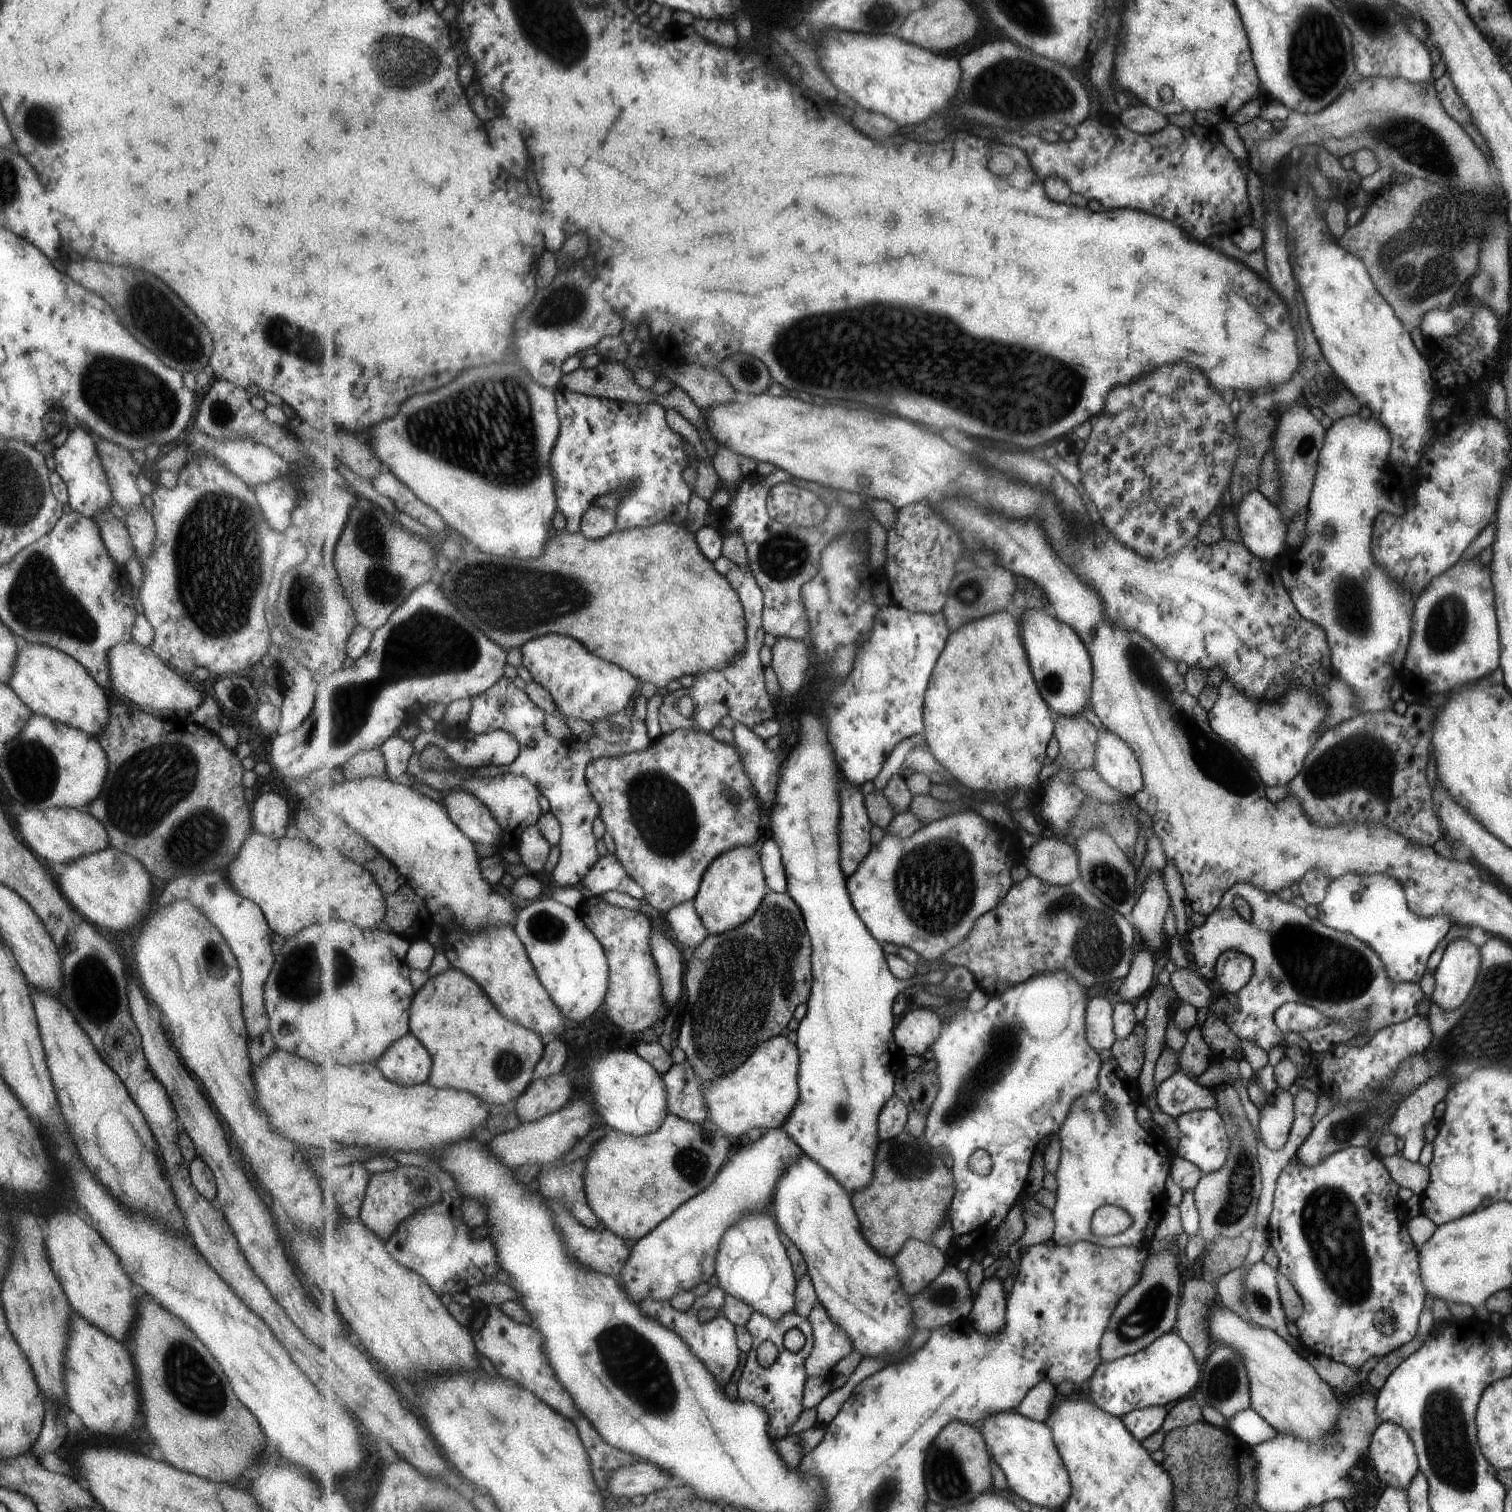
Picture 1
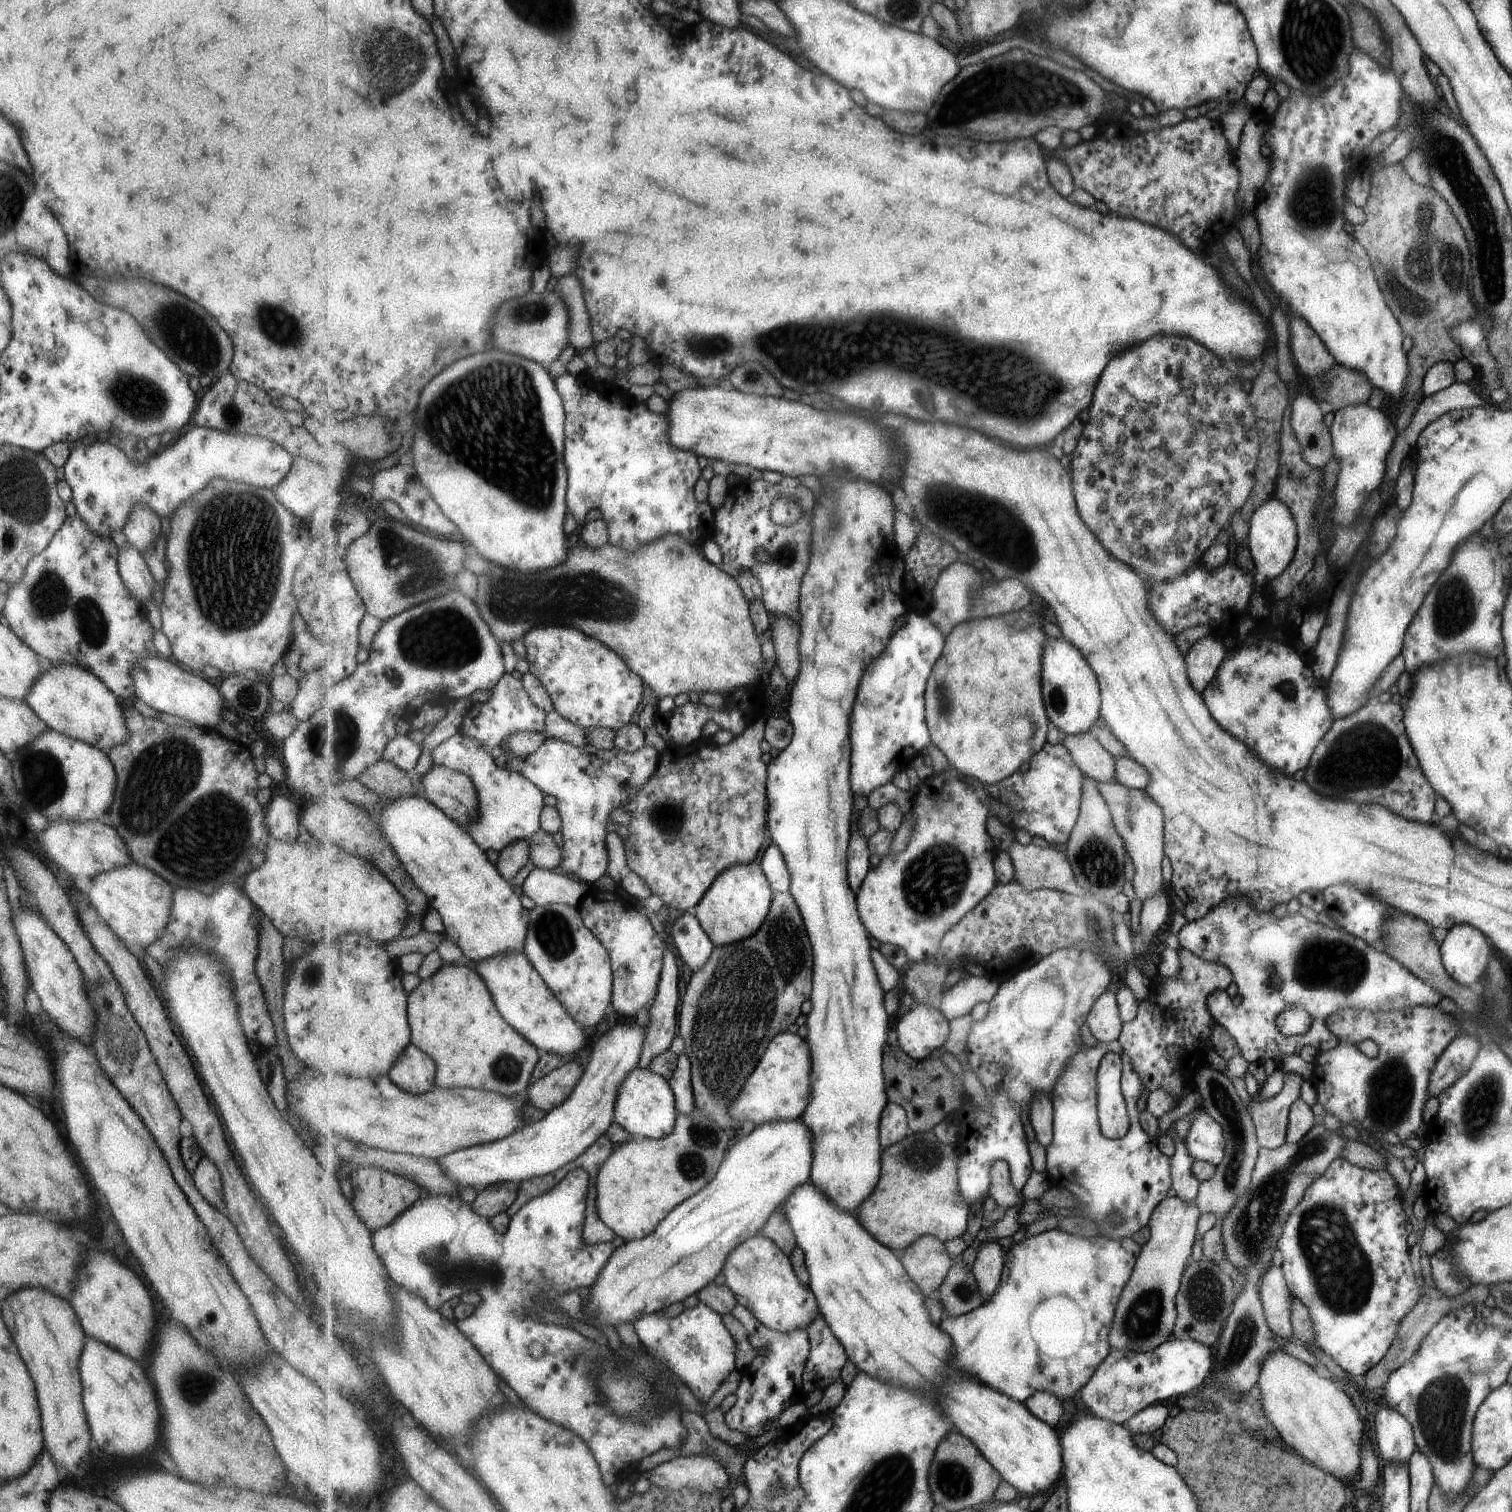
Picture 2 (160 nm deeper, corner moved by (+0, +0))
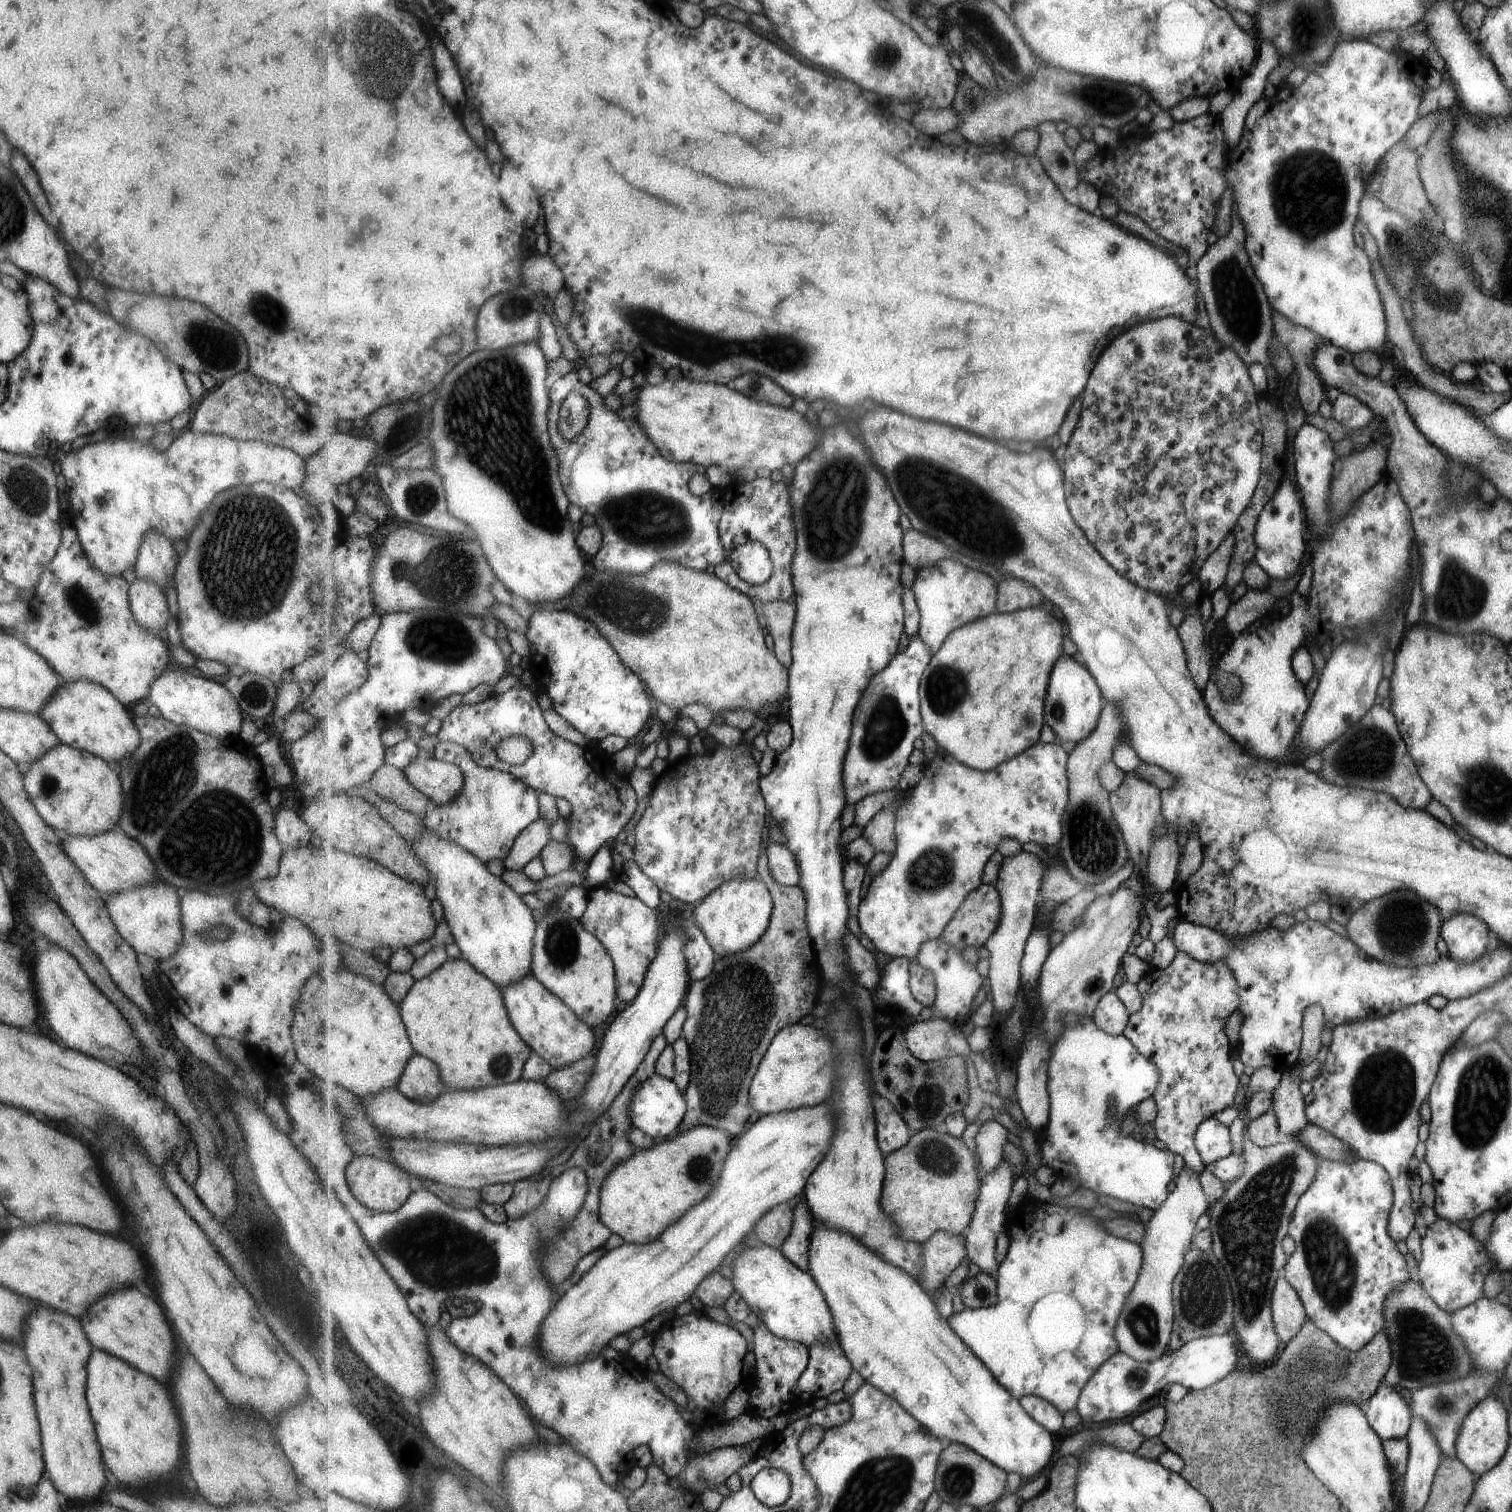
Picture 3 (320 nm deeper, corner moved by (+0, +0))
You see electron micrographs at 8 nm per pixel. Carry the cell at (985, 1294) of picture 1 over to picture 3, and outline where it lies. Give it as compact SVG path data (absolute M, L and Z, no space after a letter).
M1007 1158L991 1174L984 1173L982 1177L978 1207L974 1213L974 1220L971 1222L969 1233L966 1236L966 1244L972 1264L977 1265L983 1273L989 1274L989 1276L997 1276L1002 1263L997 1262L995 1246L997 1246L997 1236L1006 1233L1008 1228L1005 1210L1007 1210L1007 1202L1011 1198L1011 1190L1013 1190L1013 1184L1015 1184L1017 1177L1015 1162L1007 1162Z

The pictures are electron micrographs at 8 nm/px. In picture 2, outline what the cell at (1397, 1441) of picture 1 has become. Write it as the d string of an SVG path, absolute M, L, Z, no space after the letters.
M1382 1405L1375 1412L1373 1436L1383 1462L1407 1463L1408 1456L1416 1448L1407 1419L1387 1405Z

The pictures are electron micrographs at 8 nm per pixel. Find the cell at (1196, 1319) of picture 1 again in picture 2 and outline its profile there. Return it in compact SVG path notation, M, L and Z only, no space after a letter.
M1203 1256L1197 1261L1192 1260L1183 1271L1179 1290L1174 1296L1177 1316L1171 1337L1193 1339L1207 1346L1213 1346L1213 1342L1217 1342L1217 1338L1220 1337L1221 1328L1224 1328L1225 1318L1230 1316L1229 1310L1233 1308L1234 1297L1234 1282L1231 1280L1228 1269Z

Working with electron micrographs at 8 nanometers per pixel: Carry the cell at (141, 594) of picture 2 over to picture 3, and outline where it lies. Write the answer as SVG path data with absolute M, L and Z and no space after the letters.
M135 576L128 585L127 594L129 609L135 622L158 636L165 629L165 622L169 618L163 590L155 582Z

